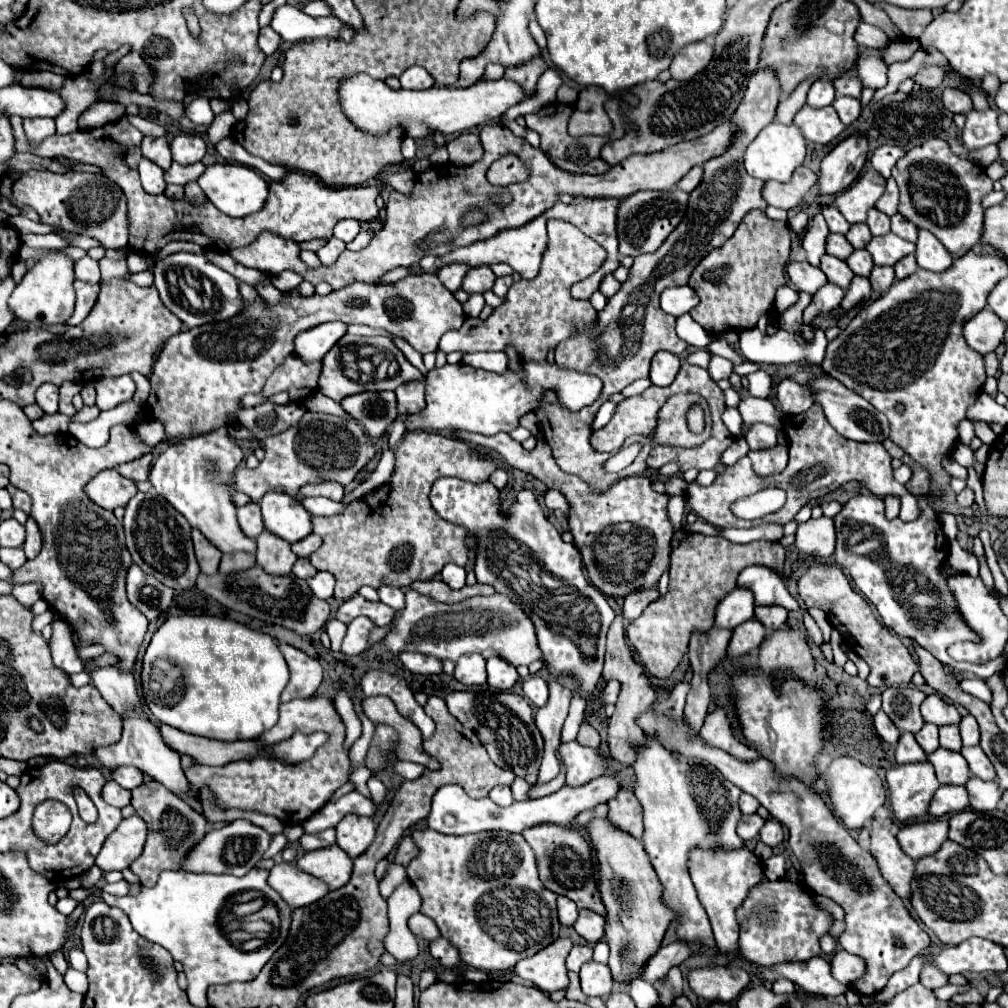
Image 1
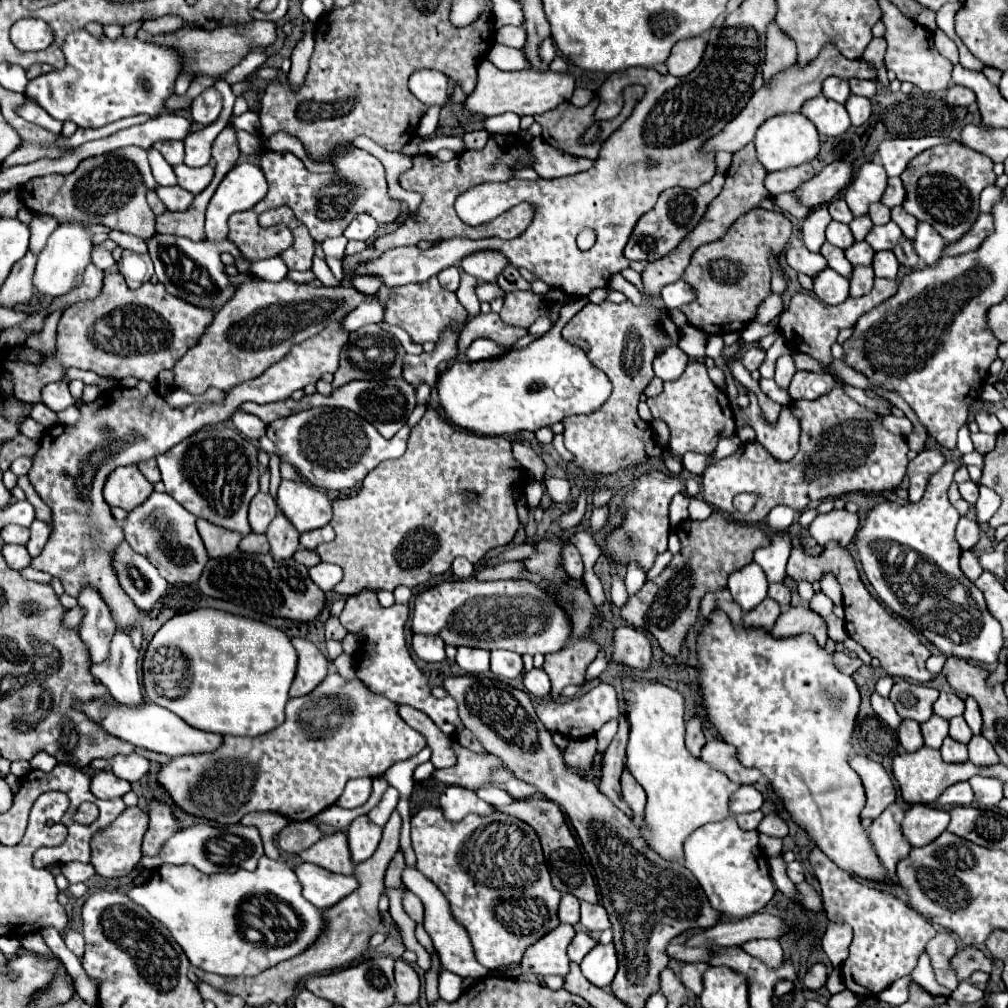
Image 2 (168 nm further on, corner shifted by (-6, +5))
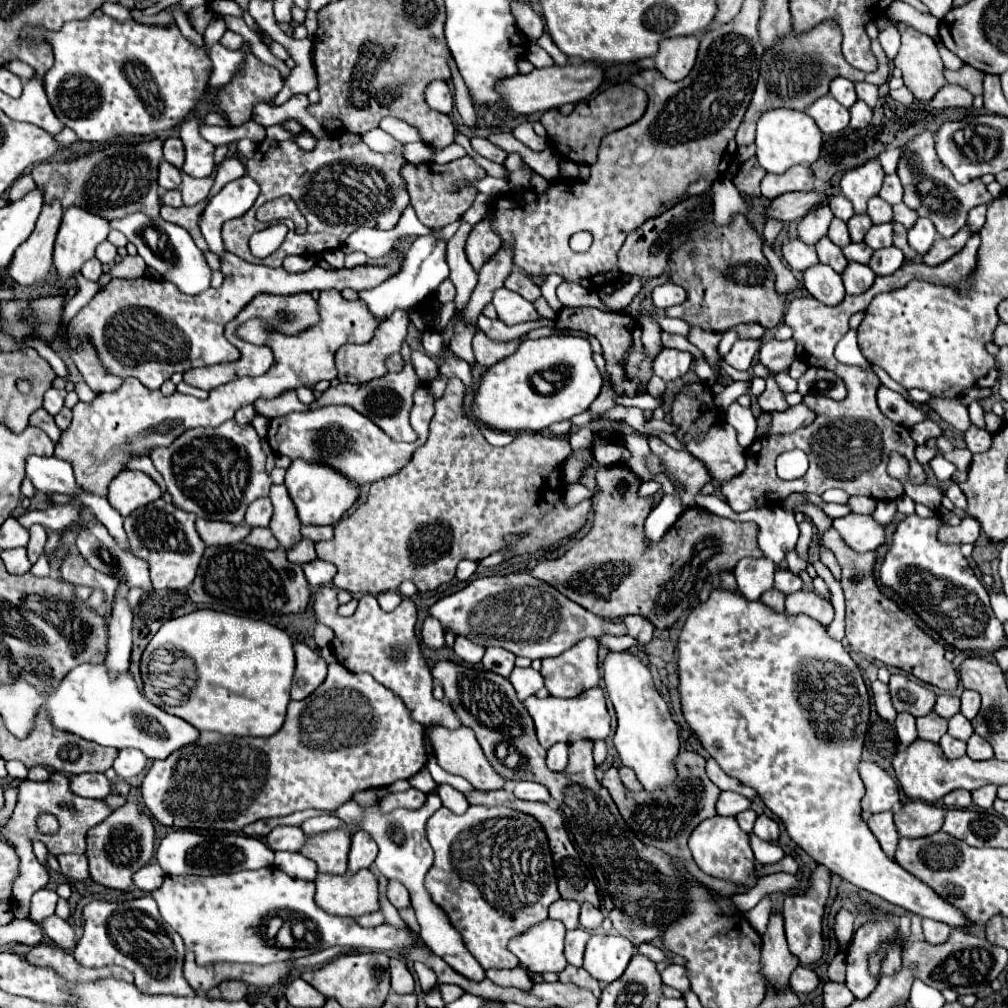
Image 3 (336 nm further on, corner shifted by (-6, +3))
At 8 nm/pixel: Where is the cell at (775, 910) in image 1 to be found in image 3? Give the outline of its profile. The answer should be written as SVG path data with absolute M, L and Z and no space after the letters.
M593 935L587 941L583 969L601 985L609 985L625 971L633 953L643 953L655 963L667 961L667 953L651 943L633 947L625 937L619 935Z

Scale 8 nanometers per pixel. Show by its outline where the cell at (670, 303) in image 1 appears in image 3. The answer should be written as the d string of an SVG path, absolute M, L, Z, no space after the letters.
M663 283L653 289L651 297L653 297L653 305L657 309L667 309L667 307L683 303L687 299L687 293L683 287L675 285L675 283Z

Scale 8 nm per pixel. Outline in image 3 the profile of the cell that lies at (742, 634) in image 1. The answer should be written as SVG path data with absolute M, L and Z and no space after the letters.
M771 589L771 591L763 593L761 601L763 601L763 605L767 605L769 609L773 609L773 611L777 611L777 613L781 613L781 611L785 609L785 607L783 607L783 603L785 603L785 595L779 593L777 589Z

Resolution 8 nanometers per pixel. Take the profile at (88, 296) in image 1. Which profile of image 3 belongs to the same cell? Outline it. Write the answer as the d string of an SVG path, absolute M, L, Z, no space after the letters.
M93 257L93 259L89 259L85 265L83 265L83 277L87 279L87 281L97 281L99 277L101 277L101 273L103 273L103 267L101 267L101 263Z

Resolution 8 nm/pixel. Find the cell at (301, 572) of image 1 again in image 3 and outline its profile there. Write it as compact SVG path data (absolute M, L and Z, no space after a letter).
M299 541L299 545L295 545L295 549L289 549L287 551L287 559L291 563L297 563L297 565L305 565L305 563L311 563L317 559L317 553L315 553L315 547L311 541Z

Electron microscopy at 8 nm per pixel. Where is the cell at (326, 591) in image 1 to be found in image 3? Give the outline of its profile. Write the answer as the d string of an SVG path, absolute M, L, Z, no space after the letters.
M321 559L307 563L303 569L305 569L305 577L307 577L309 585L313 585L313 587L331 585L331 581L337 573L337 567L333 563L327 563L327 561L321 561Z

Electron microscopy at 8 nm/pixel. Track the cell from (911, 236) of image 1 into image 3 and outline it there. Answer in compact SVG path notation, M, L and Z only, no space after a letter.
M899 203L893 207L893 221L905 225L905 229L911 229L917 221L917 213L913 209L909 209L905 203Z

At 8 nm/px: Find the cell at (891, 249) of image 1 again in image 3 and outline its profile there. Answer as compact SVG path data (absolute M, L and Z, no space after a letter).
M883 223L883 225L873 225L867 231L867 235L865 235L863 241L871 249L883 249L883 247L891 245L891 239L893 239L893 223Z

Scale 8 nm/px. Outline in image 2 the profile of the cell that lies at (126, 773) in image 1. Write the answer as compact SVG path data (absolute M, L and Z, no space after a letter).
M133 751L131 755L115 755L111 759L111 769L119 779L133 783L149 771L149 759L145 759L137 751Z

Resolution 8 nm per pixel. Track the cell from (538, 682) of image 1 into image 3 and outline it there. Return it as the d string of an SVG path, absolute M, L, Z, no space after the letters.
M515 667L509 681L513 683L515 691L517 691L517 697L521 701L525 701L527 697L535 695L539 689L543 689L543 677L539 671L535 671L533 667L527 667L527 669L521 669L521 667Z

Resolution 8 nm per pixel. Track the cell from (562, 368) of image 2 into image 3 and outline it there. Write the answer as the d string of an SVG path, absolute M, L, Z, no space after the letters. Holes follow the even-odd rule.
M545 337L537 341L523 341L519 349L495 363L481 377L475 397L471 403L471 415L489 429L495 431L529 431L539 433L551 423L567 421L573 415L583 413L599 395L601 373L593 361L593 351L587 339L581 337ZM557 367L565 369L563 379L557 383L547 383L541 379L541 393L533 385L533 377L543 371L555 371Z

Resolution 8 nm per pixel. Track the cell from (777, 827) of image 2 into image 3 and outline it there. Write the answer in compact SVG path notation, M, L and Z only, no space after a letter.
M759 815L757 821L755 821L755 827L753 827L753 833L763 839L763 841L769 841L769 843L777 843L779 839L779 825L767 817L767 815Z

